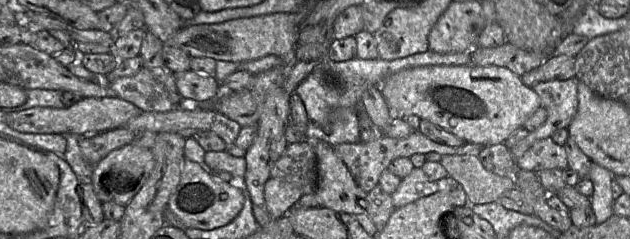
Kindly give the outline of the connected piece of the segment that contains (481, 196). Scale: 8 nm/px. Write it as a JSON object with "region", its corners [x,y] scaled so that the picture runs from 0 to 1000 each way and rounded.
{"region":[[[703,649],[697,674],[711,732],[737,791],[744,854],[773,854],[786,845],[802,803],[817,782],[814,736],[790,736],[773,715],[754,649]]]}

